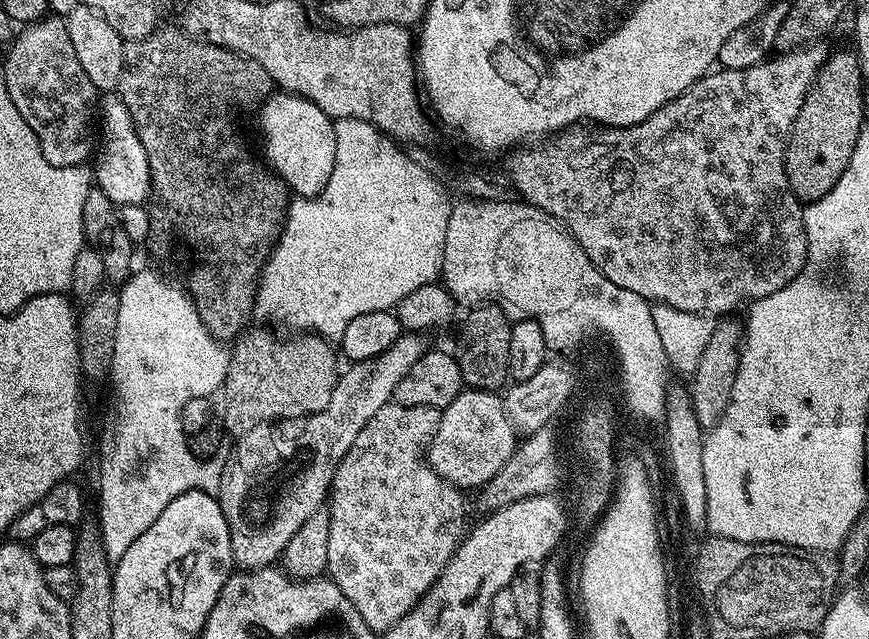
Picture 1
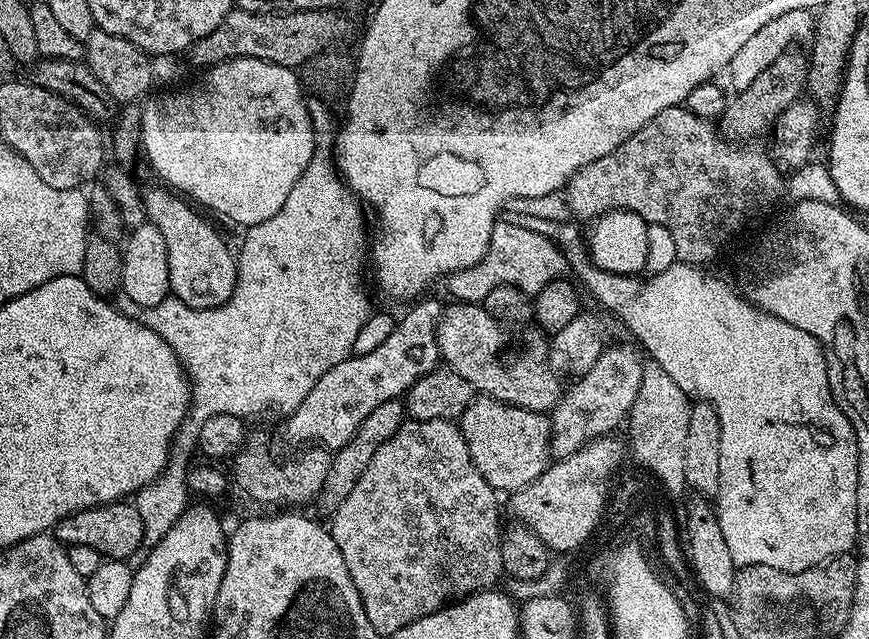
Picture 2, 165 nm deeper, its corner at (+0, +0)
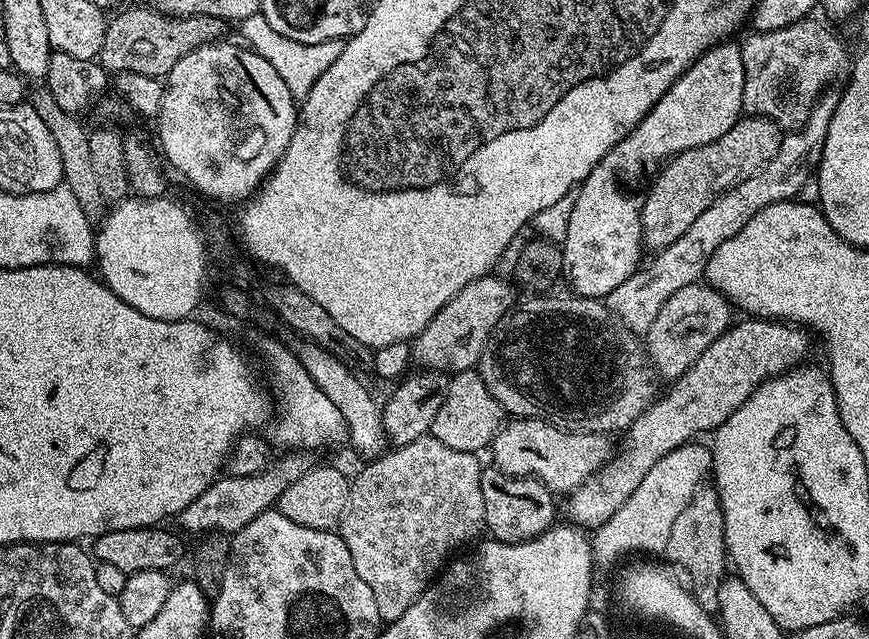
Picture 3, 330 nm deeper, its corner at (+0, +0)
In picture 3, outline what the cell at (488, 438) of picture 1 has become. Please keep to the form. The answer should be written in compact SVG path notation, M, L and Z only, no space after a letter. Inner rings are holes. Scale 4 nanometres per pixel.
M512 418L496 431L492 437L490 453L491 463L508 476L531 476L533 480L541 480L553 494L573 492L586 478L590 478L613 455L614 448L608 445L609 437L599 432L577 432L558 424L550 424L547 420L535 418Z

